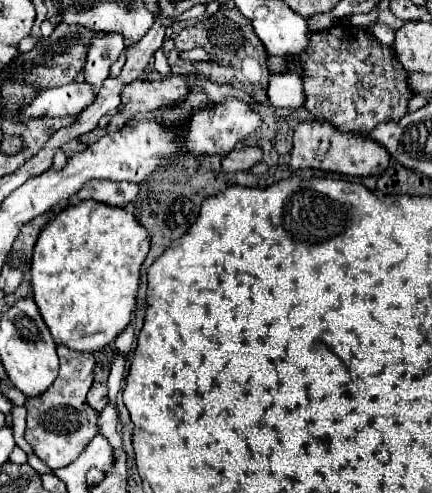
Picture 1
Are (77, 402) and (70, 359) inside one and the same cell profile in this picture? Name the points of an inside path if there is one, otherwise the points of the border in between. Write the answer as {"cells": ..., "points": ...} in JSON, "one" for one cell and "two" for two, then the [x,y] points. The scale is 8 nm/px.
{"cells":"one","points":[[76,380]]}

